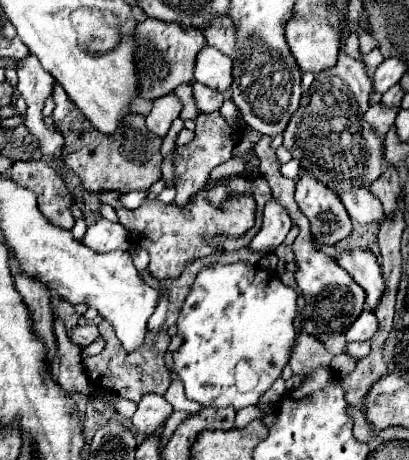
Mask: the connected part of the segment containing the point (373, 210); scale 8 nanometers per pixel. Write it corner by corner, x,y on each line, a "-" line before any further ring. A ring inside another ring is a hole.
356,186
350,192
340,194
340,200
352,216
352,220
360,224
380,224
384,220
382,204
380,200
376,200
376,196
370,194
368,188

